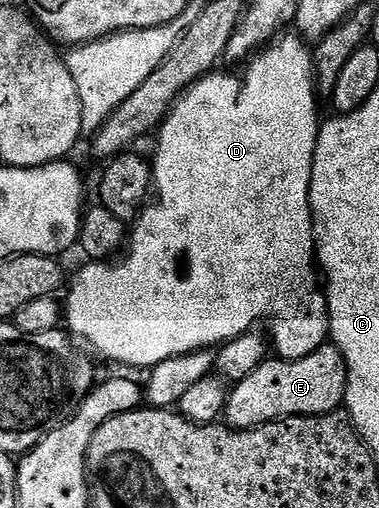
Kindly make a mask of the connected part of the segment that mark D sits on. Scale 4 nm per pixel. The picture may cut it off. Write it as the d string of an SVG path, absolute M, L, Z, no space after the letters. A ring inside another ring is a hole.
M279 37L249 63L251 66L247 68L242 82L234 74L211 72L194 83L179 98L176 105L170 109L170 115L156 131L158 146L152 157L154 171L152 201L134 219L128 234L128 249L114 261L87 261L85 263L87 266L71 282L69 279L68 289L65 291L66 302L64 298L65 329L75 339L83 338L96 353L103 354L108 361L123 362L126 366L132 366L131 368L153 368L170 357L193 354L195 350L214 348L230 342L247 331L253 331L258 326L257 322L265 320L266 314L271 318L268 334L277 357L287 360L303 358L327 345L330 338L330 313L325 293L320 289L319 275L316 273L314 221L310 211L312 160L320 129L320 117L318 118L320 95L316 89L311 47L301 37L286 37Z

